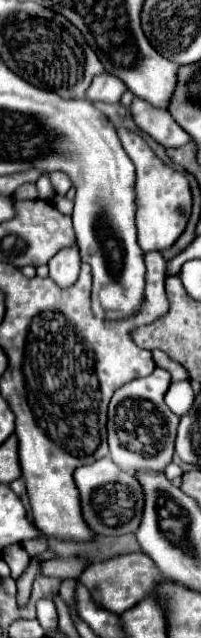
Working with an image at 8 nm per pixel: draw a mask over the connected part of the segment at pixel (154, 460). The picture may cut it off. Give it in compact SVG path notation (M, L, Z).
M156 367L152 375L130 381L118 389L108 405L108 445L112 461L126 471L164 471L174 455L174 439L178 417L164 403L164 395L170 387L170 373Z

